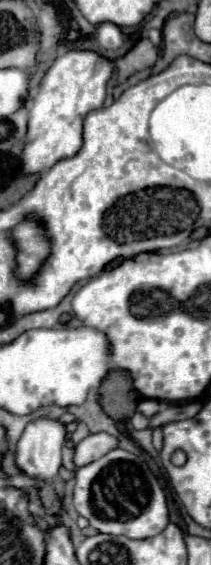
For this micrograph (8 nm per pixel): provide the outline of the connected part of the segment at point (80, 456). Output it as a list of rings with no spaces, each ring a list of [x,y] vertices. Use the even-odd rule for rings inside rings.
[[[106,432],[90,434],[74,448],[74,462],[76,466],[86,466],[96,458],[102,458],[104,454],[108,454],[108,450],[114,450],[114,448],[118,448],[118,440],[112,434],[106,434]]]

